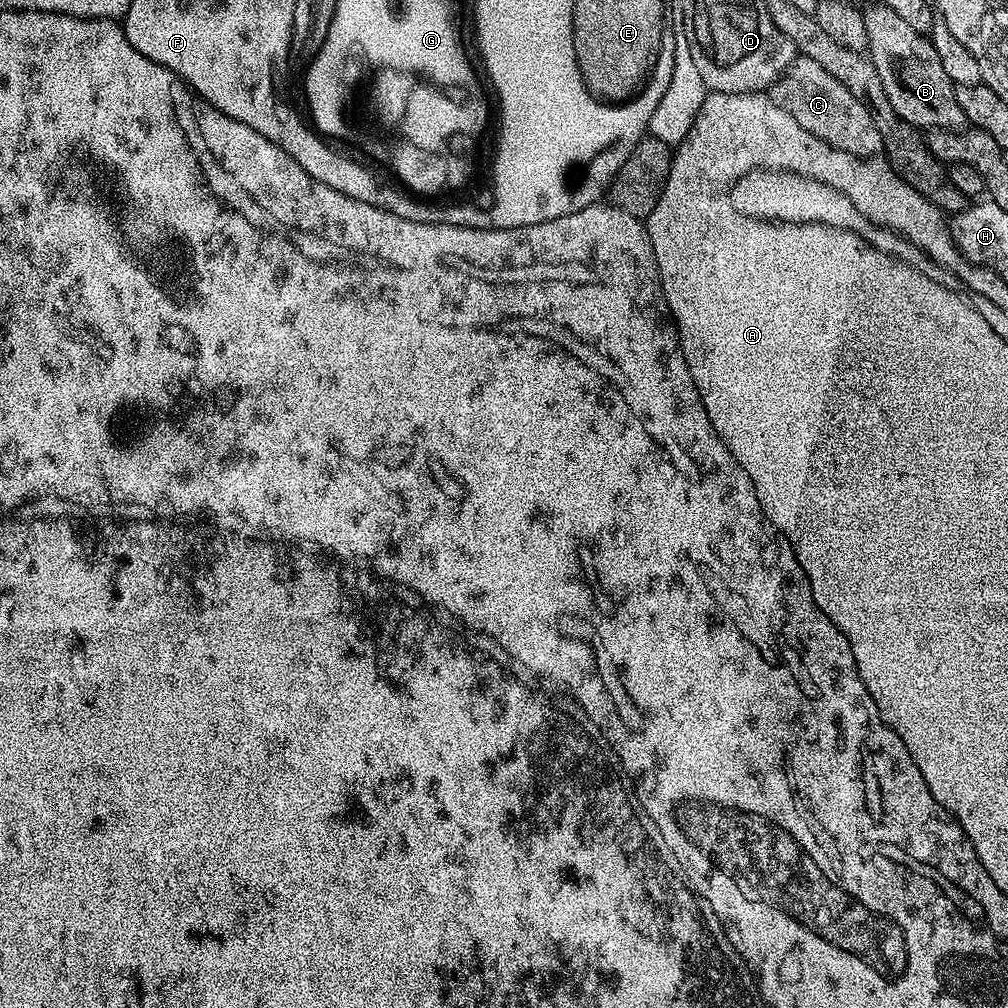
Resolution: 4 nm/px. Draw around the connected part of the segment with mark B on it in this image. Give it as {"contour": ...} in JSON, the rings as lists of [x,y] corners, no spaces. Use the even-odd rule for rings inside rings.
{"contour":[[[882,2],[865,7],[863,14],[868,39],[866,52],[874,70],[878,70],[882,90],[886,98],[890,98],[890,106],[894,106],[894,114],[921,130],[941,128],[958,132],[967,129],[969,123],[966,114],[962,114],[962,106],[958,106],[956,85],[950,74],[946,74],[942,58],[938,58],[938,50],[934,50],[931,39],[914,30],[914,26],[909,26]]]}

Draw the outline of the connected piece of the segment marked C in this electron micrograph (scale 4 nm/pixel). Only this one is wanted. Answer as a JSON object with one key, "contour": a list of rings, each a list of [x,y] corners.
{"contour":[[[797,55],[783,76],[772,85],[770,95],[773,102],[782,106],[782,110],[802,126],[802,130],[810,130],[814,138],[826,142],[831,148],[865,158],[876,158],[883,153],[882,134],[878,134],[878,126],[874,126],[874,118],[870,118],[867,106],[854,98],[854,94],[826,70],[826,66],[818,66],[818,62],[809,56]]]}

